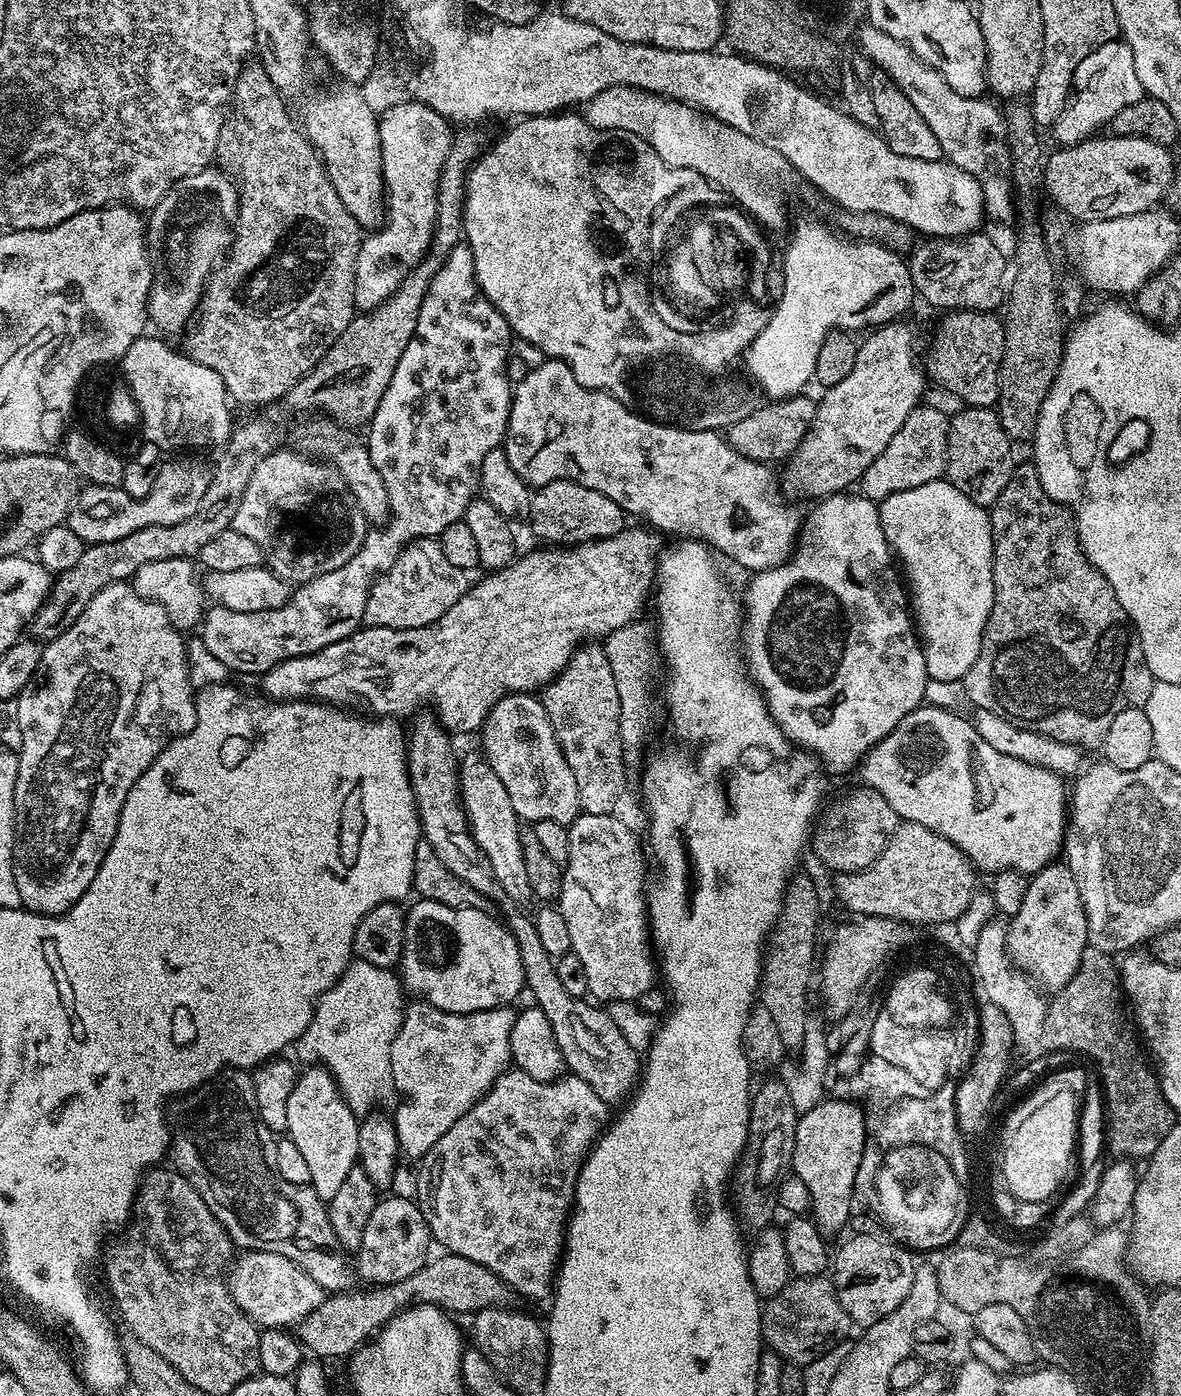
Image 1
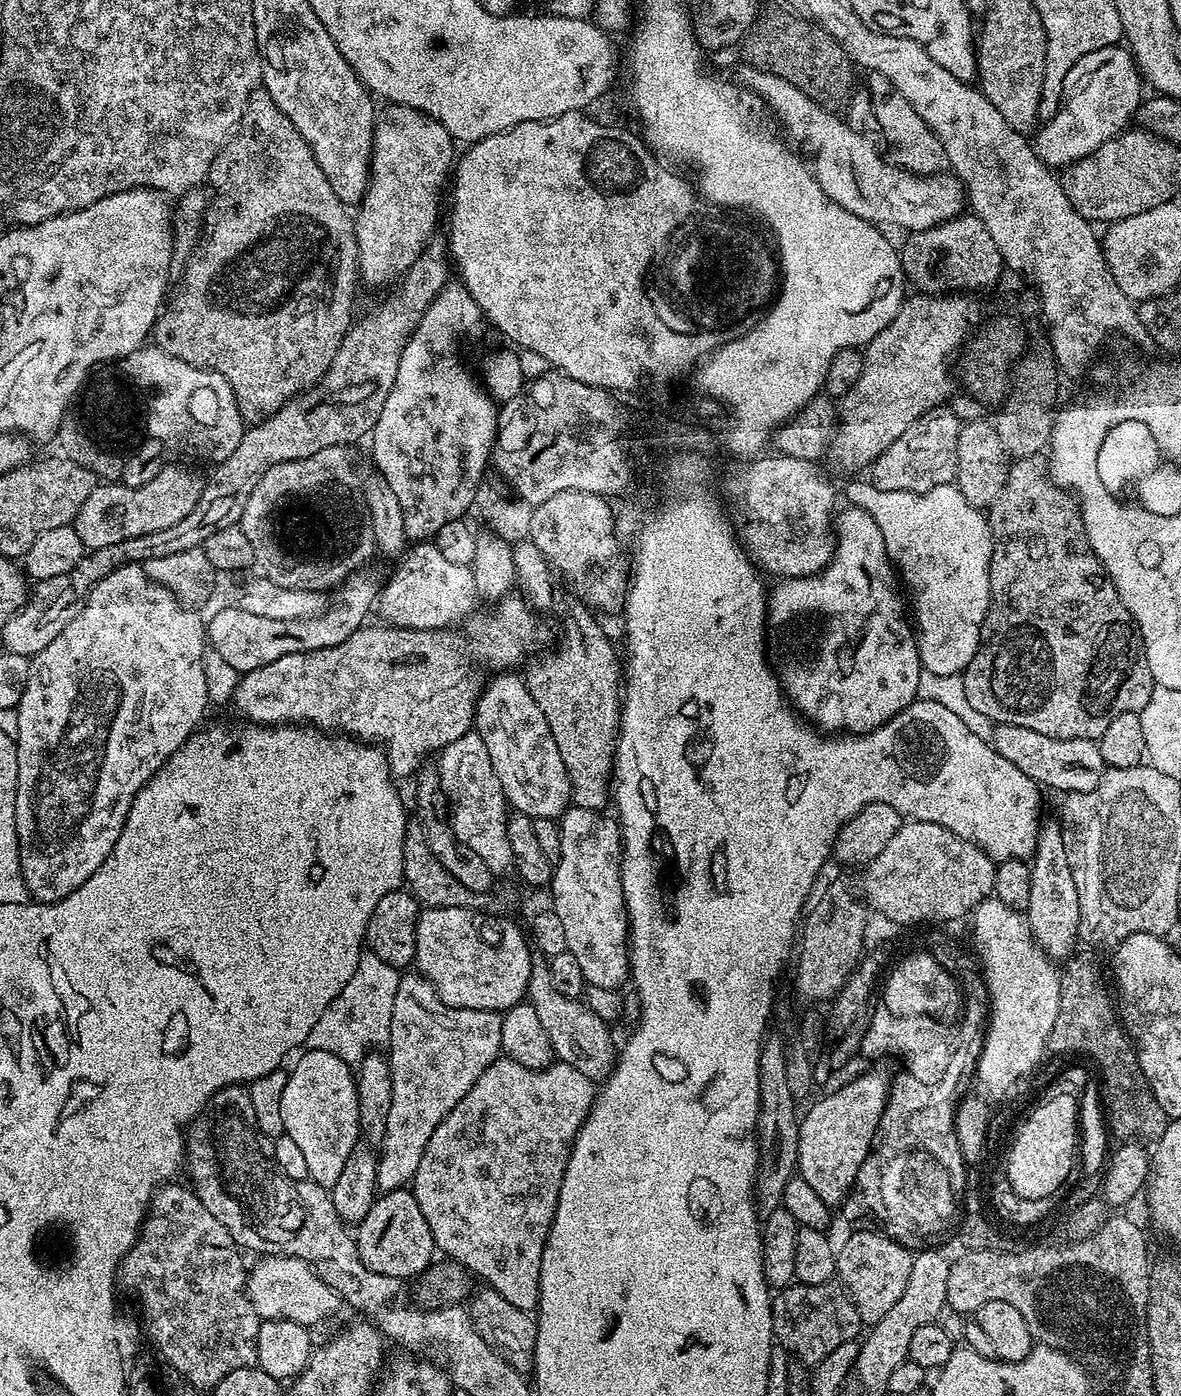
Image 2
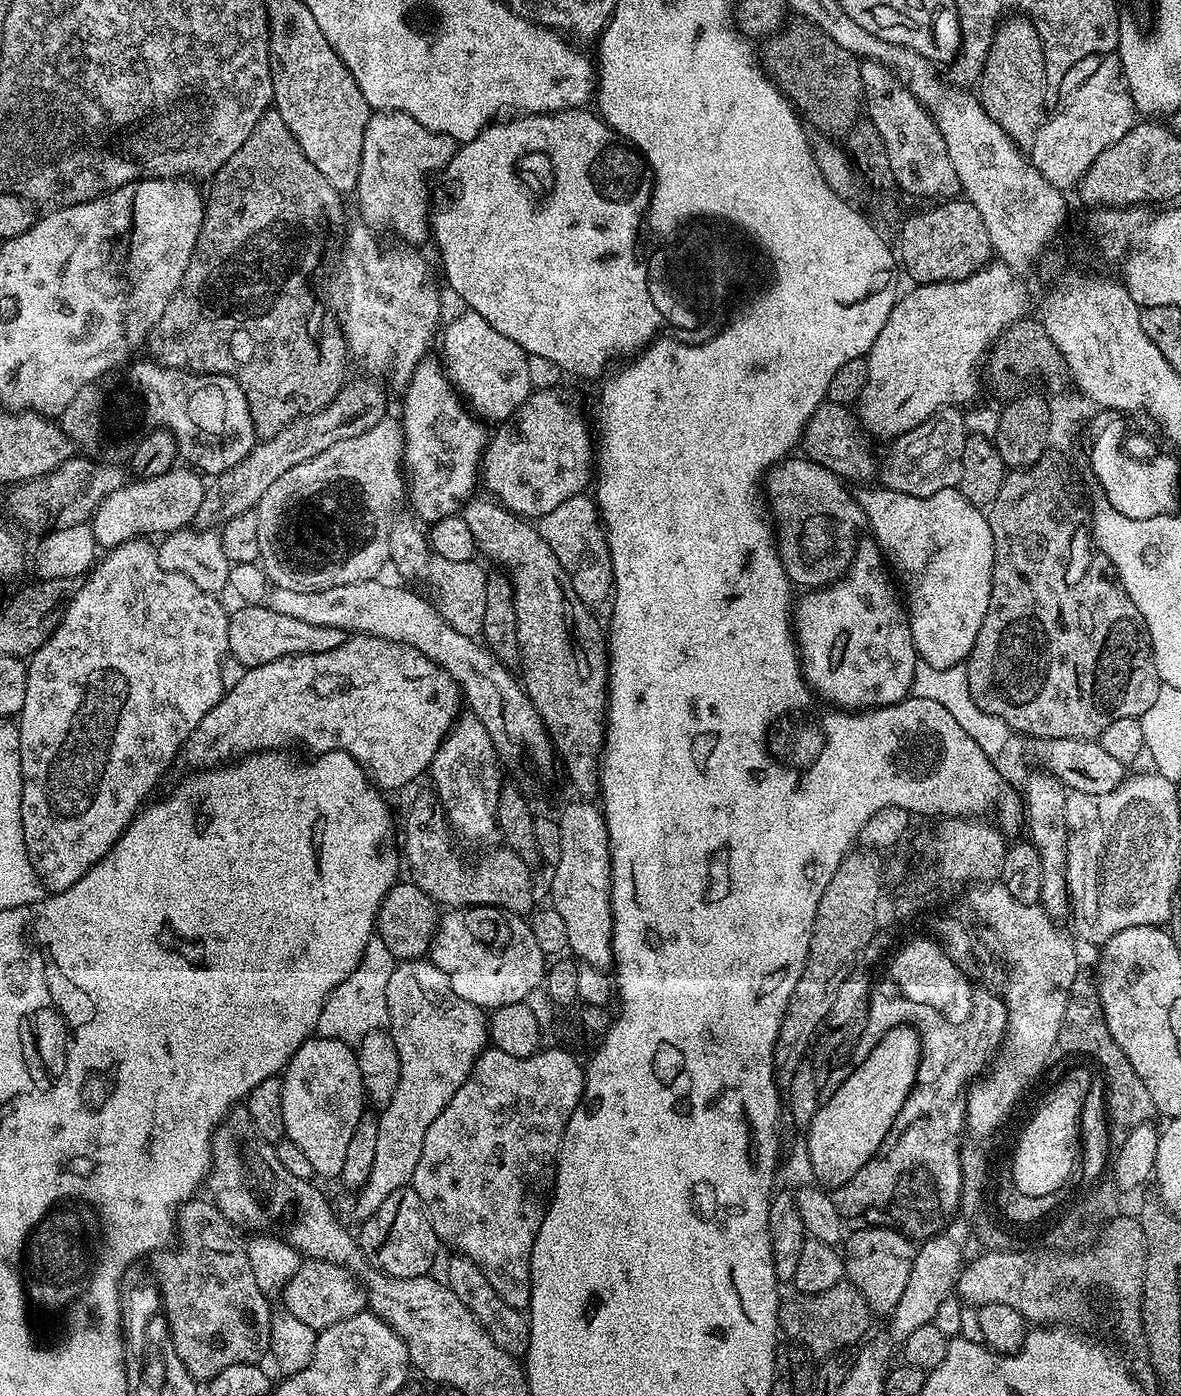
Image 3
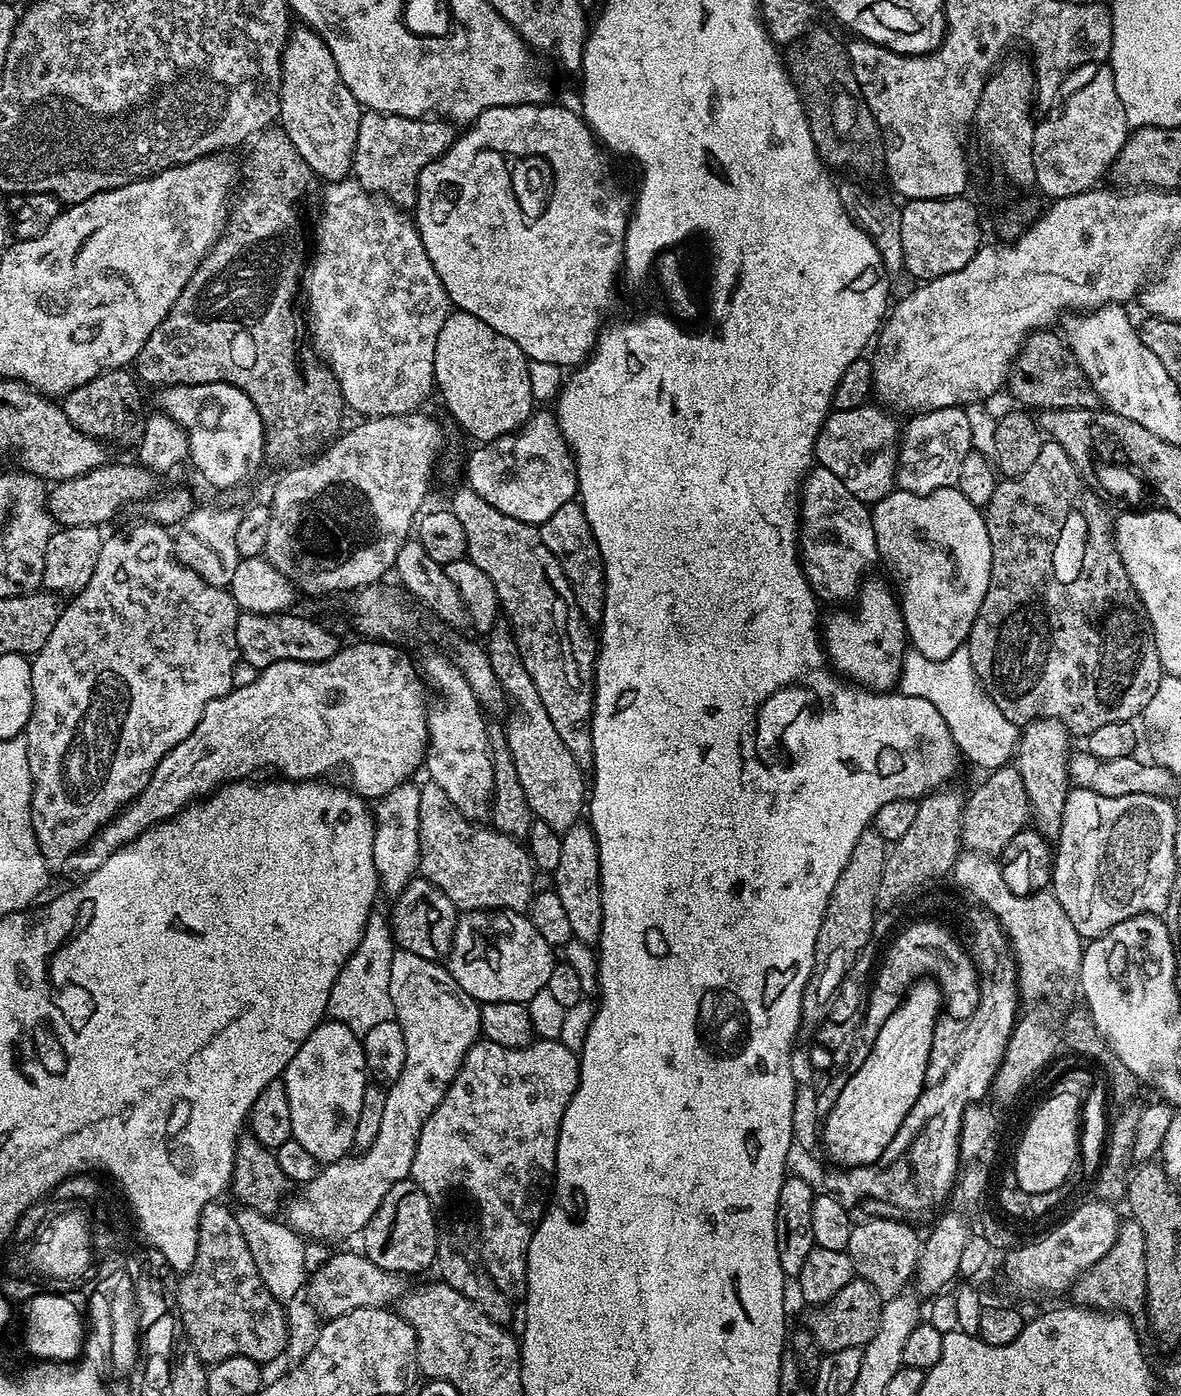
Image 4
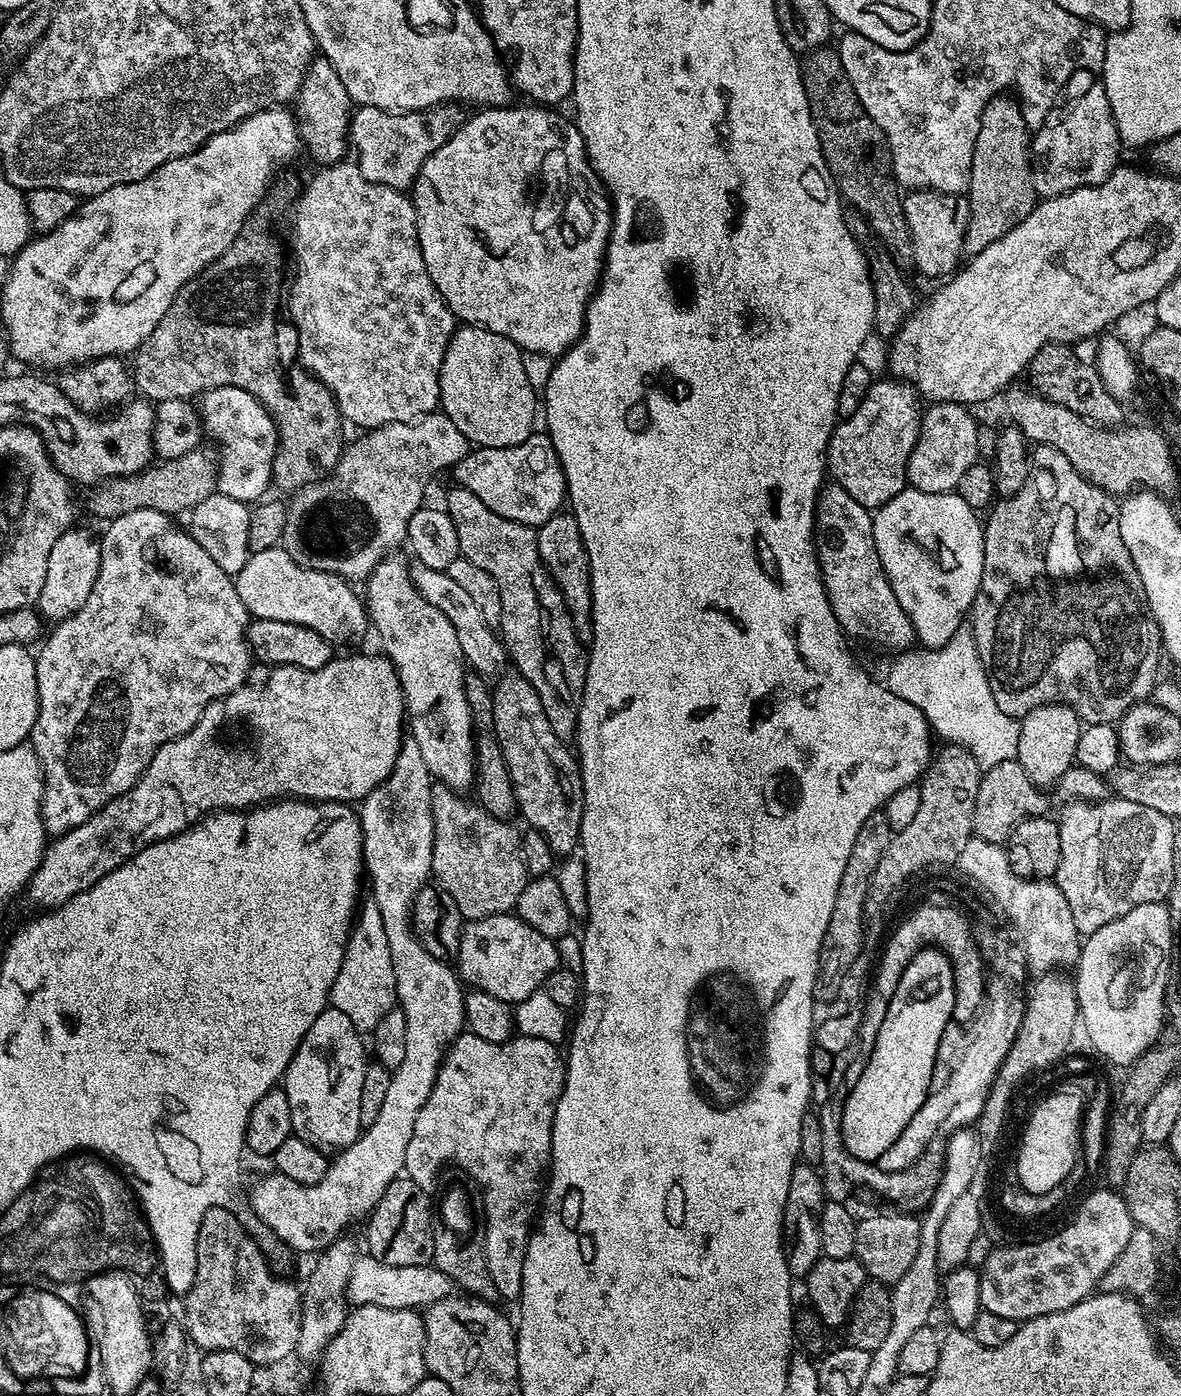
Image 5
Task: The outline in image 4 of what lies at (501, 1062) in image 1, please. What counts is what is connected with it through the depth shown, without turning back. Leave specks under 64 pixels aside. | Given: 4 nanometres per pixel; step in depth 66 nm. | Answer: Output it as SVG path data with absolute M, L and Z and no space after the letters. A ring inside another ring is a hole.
M397 950L394 954L390 962L390 1002L394 1019L402 1026L402 1035L406 1042L405 1066L402 1068L402 1074L398 1074L396 1081L386 1091L386 1107L382 1109L378 1138L374 1138L374 1142L370 1142L370 1146L359 1154L349 1154L343 1160L323 1165L319 1174L303 1185L304 1193L294 1197L292 1201L287 1201L289 1204L286 1223L301 1238L307 1238L309 1241L348 1240L351 1236L359 1237L363 1233L370 1218L374 1218L374 1210L382 1206L382 1198L390 1194L390 1189L395 1184L411 1177L418 1134L426 1118L430 1118L438 1102L442 1102L466 1054L473 1044L481 1039L480 1004L470 994L466 994L456 980L436 980L436 968L437 961L427 960L413 952Z

